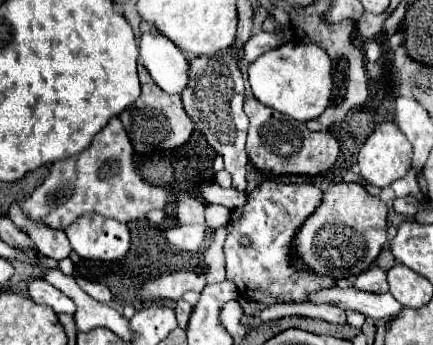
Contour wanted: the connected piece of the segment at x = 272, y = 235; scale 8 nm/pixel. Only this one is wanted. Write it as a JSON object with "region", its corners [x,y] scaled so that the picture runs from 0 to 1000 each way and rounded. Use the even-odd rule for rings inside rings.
{"region":[[[612,516],[589,551],[570,562],[570,586],[557,603],[533,614],[529,638],[529,684],[520,701],[520,777],[524,806],[547,823],[552,852],[570,870],[594,870],[612,881],[635,875],[700,875],[718,846],[737,835],[760,835],[774,823],[764,806],[741,806],[727,794],[709,794],[667,771],[672,725],[667,707],[704,643],[704,632],[741,591],[741,551],[718,528],[695,533],[658,533],[635,516]],[[575,684],[580,713],[557,719],[552,690]],[[626,864],[663,864],[663,870],[626,870]]]}

